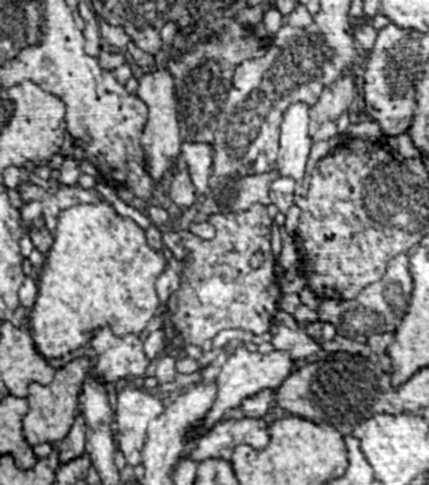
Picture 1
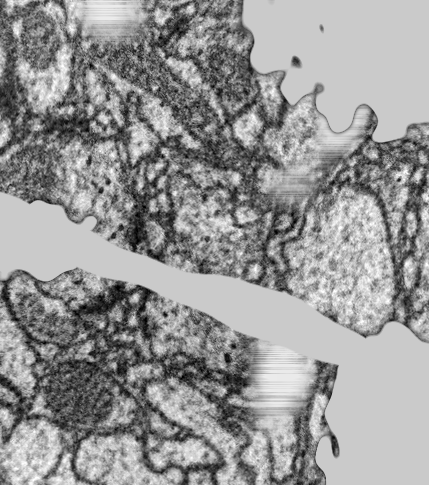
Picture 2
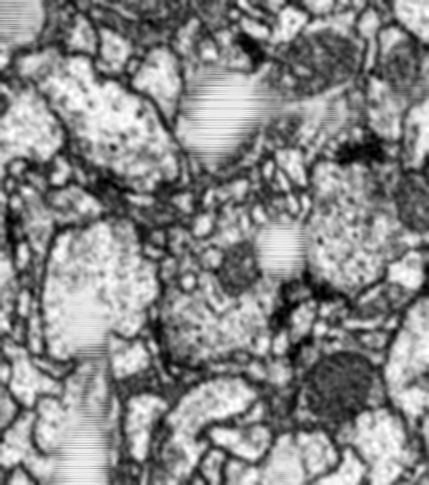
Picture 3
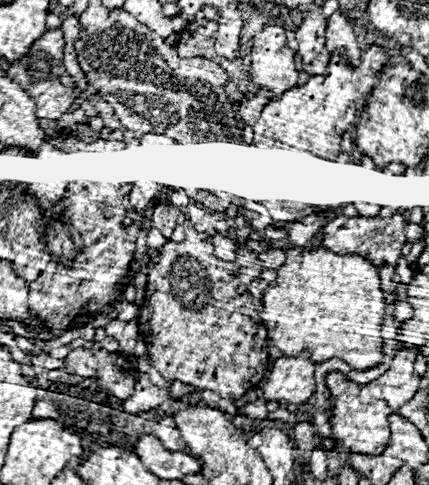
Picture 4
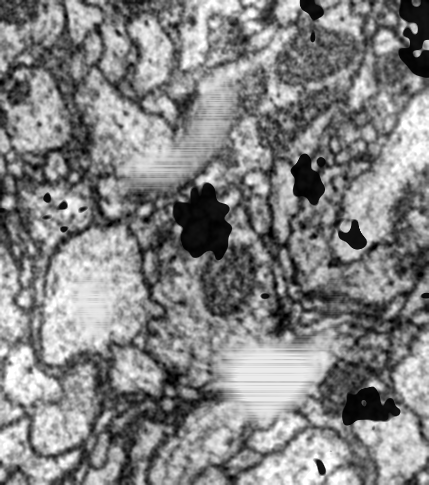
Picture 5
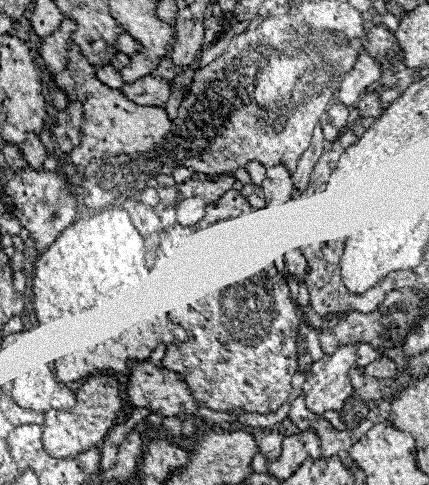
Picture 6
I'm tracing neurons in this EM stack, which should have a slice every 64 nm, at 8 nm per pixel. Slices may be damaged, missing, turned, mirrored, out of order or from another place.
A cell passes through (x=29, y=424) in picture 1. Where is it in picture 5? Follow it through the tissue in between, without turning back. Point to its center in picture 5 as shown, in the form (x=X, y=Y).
(x=54, y=428)

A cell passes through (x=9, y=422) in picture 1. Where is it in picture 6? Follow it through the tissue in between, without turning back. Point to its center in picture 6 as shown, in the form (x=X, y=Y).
(x=57, y=476)

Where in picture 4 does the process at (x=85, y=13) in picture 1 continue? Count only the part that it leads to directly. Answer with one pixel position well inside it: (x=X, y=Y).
(x=339, y=36)

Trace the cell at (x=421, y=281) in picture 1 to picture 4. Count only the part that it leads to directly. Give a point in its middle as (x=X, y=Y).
(x=5, y=398)

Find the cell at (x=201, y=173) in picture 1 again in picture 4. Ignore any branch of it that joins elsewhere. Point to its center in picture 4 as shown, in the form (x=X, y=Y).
(x=250, y=110)

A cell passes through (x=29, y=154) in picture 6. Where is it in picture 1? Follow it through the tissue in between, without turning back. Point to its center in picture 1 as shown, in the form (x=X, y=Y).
(x=69, y=175)

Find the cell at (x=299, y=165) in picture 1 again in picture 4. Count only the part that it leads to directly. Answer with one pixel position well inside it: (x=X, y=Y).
(x=144, y=196)

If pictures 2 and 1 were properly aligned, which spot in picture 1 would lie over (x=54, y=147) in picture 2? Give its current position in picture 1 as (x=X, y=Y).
(x=373, y=164)

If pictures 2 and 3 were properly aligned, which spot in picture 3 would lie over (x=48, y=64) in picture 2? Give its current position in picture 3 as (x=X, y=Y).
(x=393, y=90)

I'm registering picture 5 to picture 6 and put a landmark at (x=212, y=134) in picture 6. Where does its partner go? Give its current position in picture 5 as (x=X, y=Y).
(x=219, y=148)

